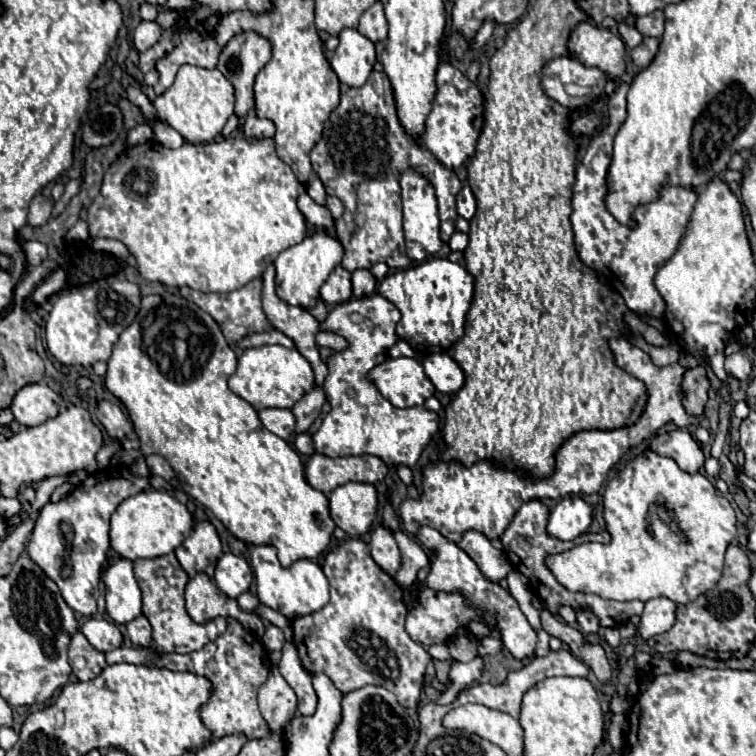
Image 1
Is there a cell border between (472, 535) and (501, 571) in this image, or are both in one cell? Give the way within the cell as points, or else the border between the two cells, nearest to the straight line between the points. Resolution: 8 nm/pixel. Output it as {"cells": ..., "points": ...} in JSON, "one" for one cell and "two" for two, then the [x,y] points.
{"cells":"one","points":[[485,555]]}

